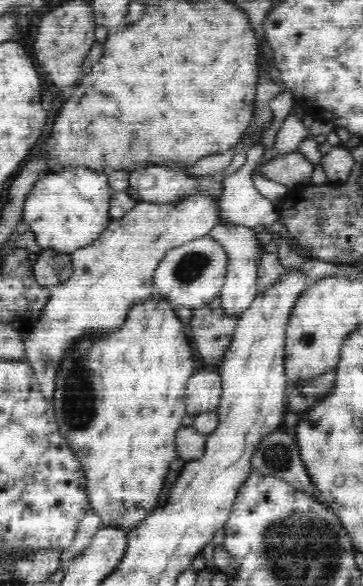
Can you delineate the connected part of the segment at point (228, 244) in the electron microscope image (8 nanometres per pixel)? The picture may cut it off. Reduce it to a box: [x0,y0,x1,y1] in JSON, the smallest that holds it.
[209,223,263,315]

